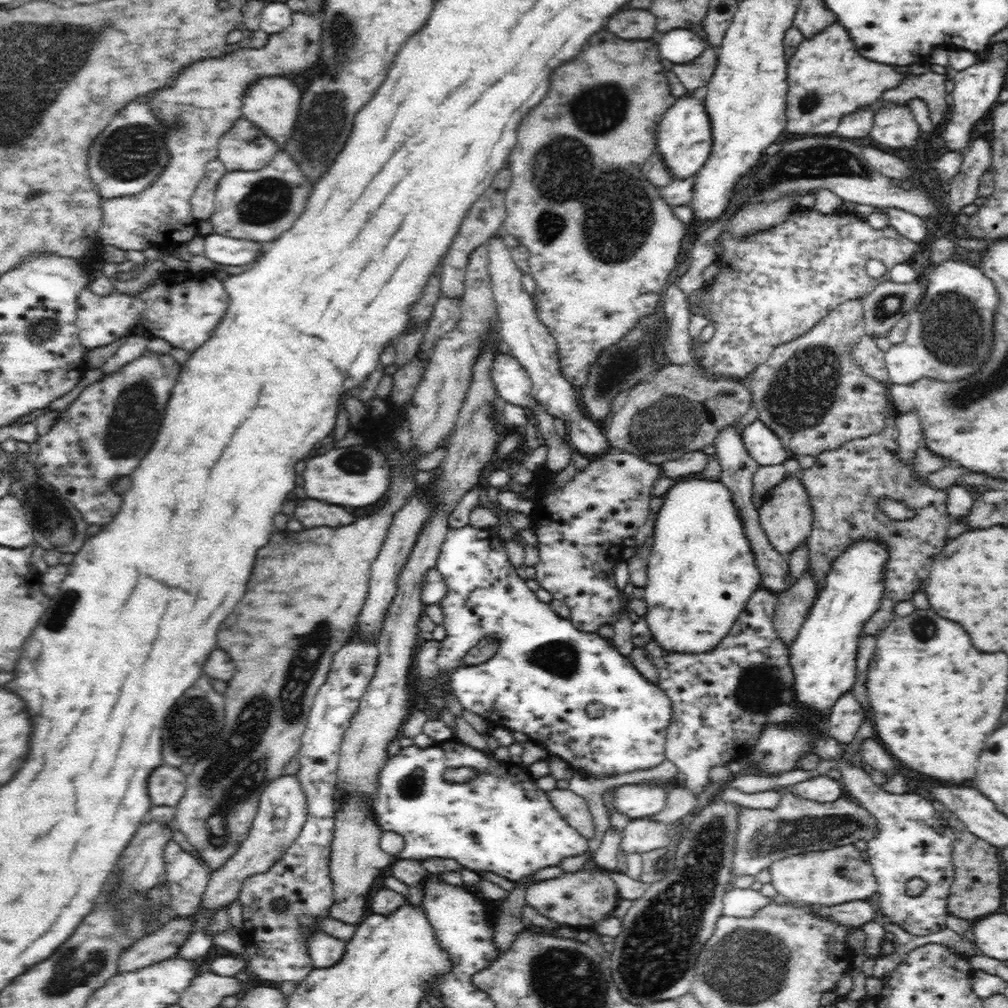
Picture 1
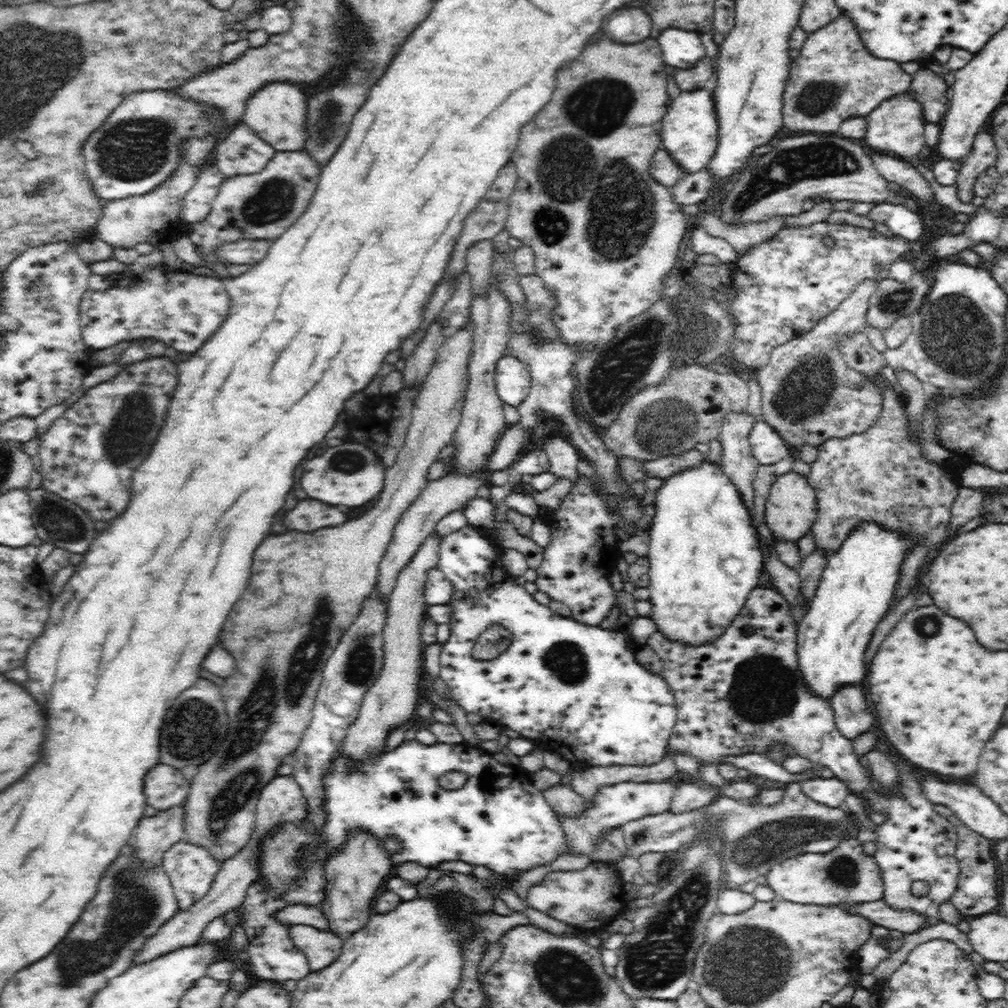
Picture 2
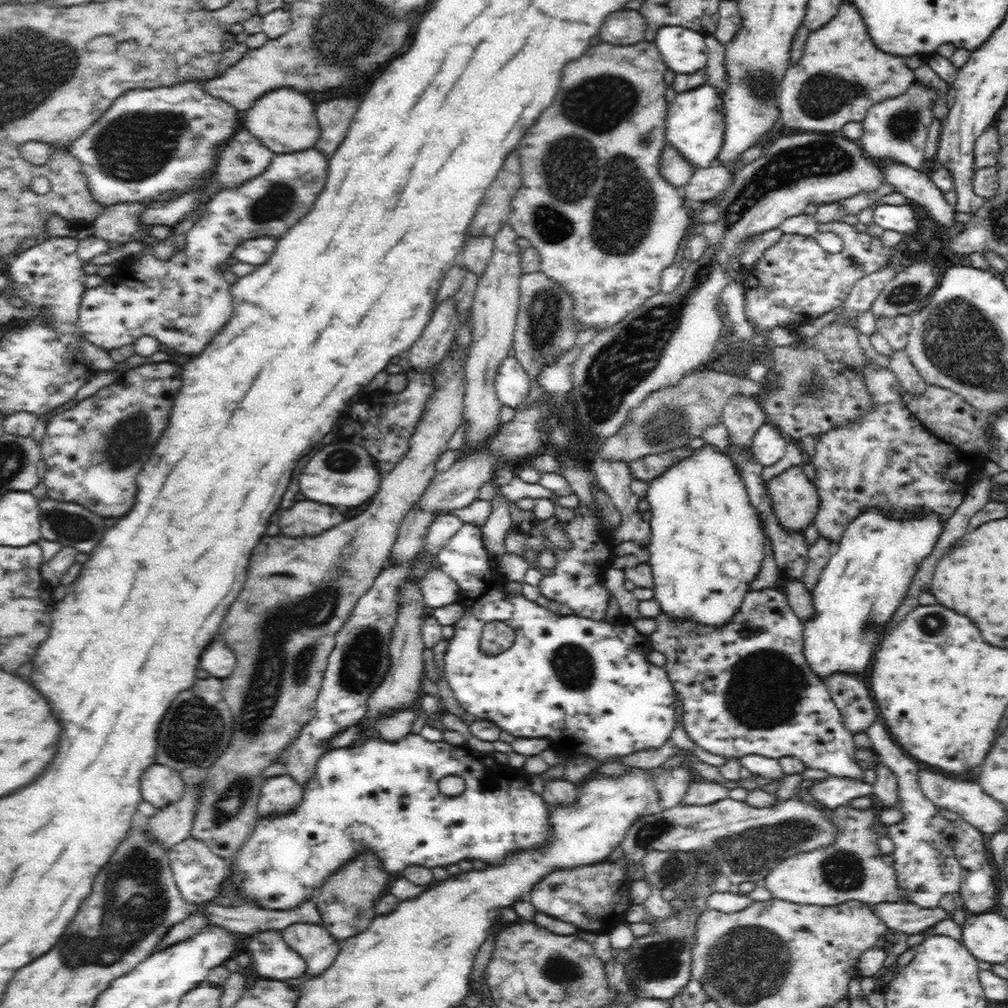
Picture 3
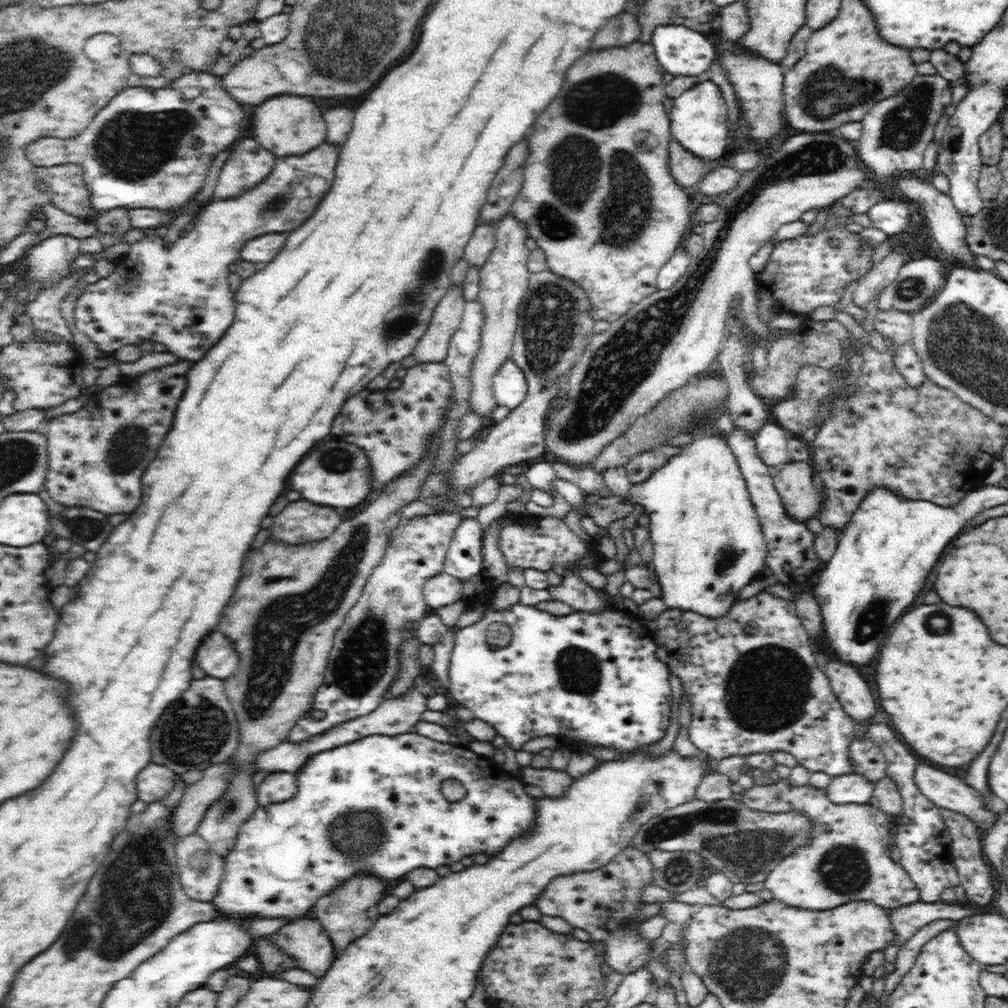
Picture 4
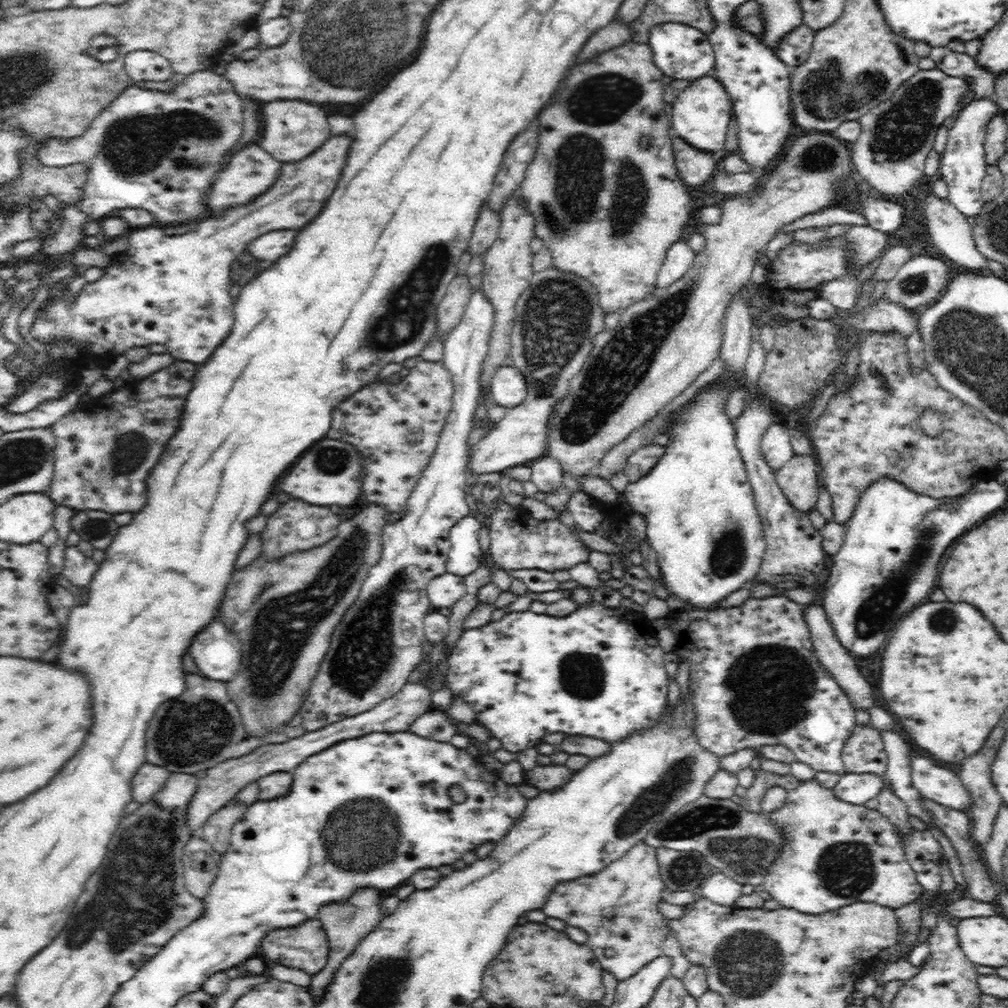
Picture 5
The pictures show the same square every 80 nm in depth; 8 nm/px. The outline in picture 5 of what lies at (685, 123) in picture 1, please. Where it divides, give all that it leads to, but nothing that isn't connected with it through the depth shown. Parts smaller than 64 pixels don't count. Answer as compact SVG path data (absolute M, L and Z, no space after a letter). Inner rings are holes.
M708 74L692 80L675 98L672 107L670 117L673 136L679 136L698 150L712 152L718 156L724 153L723 148L730 126L728 122L733 115L733 106L729 93L716 76Z

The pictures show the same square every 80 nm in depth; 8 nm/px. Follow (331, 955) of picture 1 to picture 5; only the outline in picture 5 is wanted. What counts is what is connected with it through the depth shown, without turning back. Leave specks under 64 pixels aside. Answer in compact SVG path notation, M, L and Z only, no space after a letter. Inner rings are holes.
M317 918L307 920L300 926L271 930L260 943L260 956L268 964L304 970L312 976L321 972L326 967L328 952L328 939L323 929L322 921Z

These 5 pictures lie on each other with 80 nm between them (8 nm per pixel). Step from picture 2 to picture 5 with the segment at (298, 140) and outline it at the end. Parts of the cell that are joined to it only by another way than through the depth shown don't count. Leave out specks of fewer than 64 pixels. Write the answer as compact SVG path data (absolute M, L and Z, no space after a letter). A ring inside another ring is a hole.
M284 100L284 102L268 102L262 104L262 136L258 144L268 150L281 163L296 162L311 155L320 148L328 138L331 130L328 122L328 110L314 106L304 100Z

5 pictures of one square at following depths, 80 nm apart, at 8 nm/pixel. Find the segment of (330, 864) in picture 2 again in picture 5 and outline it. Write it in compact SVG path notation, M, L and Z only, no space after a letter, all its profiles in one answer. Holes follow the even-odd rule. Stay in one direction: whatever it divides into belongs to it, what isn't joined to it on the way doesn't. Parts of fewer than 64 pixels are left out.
M364 887L363 889L356 889L355 893L347 898L347 902L328 903L320 908L317 919L322 921L328 939L329 952L326 967L311 978L308 987L315 1003L321 999L325 990L331 985L334 974L342 966L342 962L353 953L359 942L378 926L383 917L380 905L383 898L380 894L378 889Z

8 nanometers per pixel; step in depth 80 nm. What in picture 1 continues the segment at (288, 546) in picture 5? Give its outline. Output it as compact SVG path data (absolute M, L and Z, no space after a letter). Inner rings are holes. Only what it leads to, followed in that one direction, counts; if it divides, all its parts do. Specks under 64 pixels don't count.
M304 500L297 505L294 514L290 518L296 518L306 529L314 527L342 527L352 524L358 516L346 512L342 506L324 504L316 500Z

